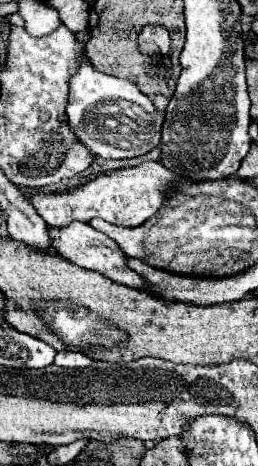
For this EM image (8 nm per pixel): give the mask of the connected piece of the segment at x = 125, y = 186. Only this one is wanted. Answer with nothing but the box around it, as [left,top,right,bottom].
[30,161,180,229]

